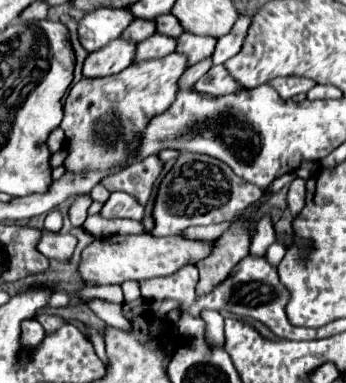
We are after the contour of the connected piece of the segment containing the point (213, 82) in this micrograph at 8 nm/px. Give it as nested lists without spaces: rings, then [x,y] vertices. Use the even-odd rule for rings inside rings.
[[[212,66],[196,84],[194,90],[196,92],[204,92],[204,94],[212,94],[212,96],[224,96],[230,92],[240,90],[242,86],[234,82],[234,78],[226,72],[224,66]]]

